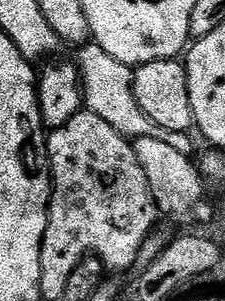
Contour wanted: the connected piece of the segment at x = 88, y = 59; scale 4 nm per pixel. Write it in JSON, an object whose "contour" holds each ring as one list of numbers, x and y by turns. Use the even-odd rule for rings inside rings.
{"contour":[[94,42,83,45,79,52,78,67,87,111,98,114,98,118,110,122,110,126,114,126,114,130,118,130,118,134,129,137,133,141,143,136,162,138,162,142,166,142,166,146,174,146,174,150,178,150,180,154,193,155,191,140,193,137,189,133,167,132,154,122,150,122,150,118,146,118,142,106,138,106,138,102,134,98,132,89,134,72,129,65,118,62,118,58,110,58,110,54,106,54,106,50,102,50]]}

